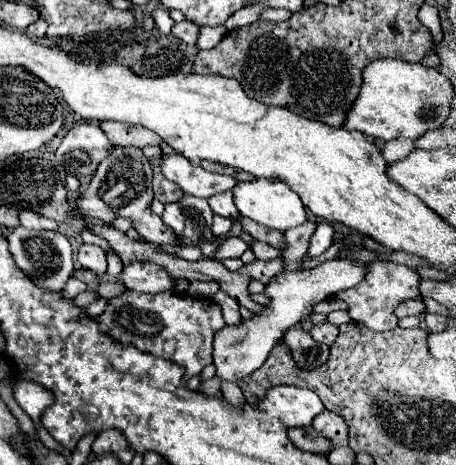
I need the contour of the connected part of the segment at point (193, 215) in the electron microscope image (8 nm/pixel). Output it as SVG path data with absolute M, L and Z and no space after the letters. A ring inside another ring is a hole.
M185 194L181 200L165 204L163 222L181 236L181 244L199 244L205 240L211 240L211 222L213 212L203 198L193 198Z

